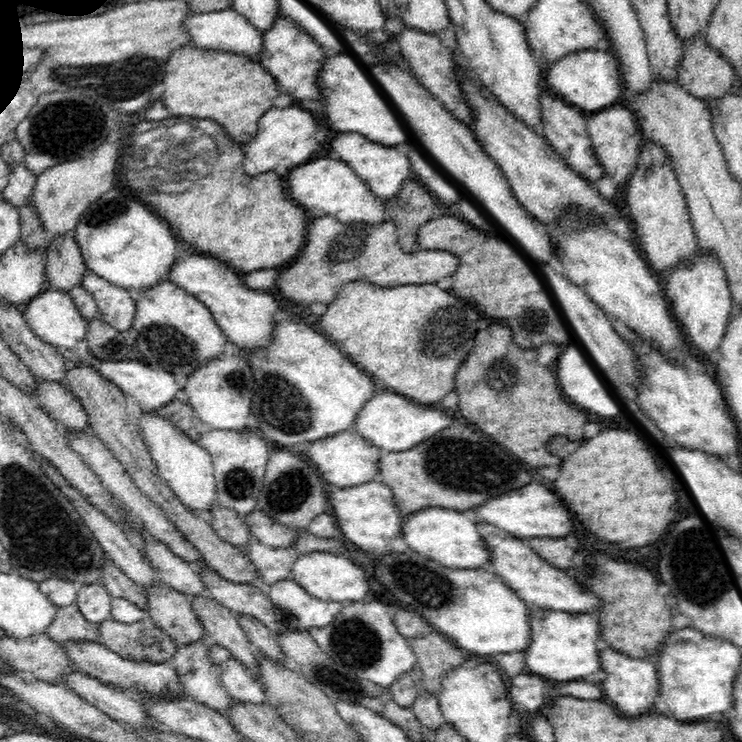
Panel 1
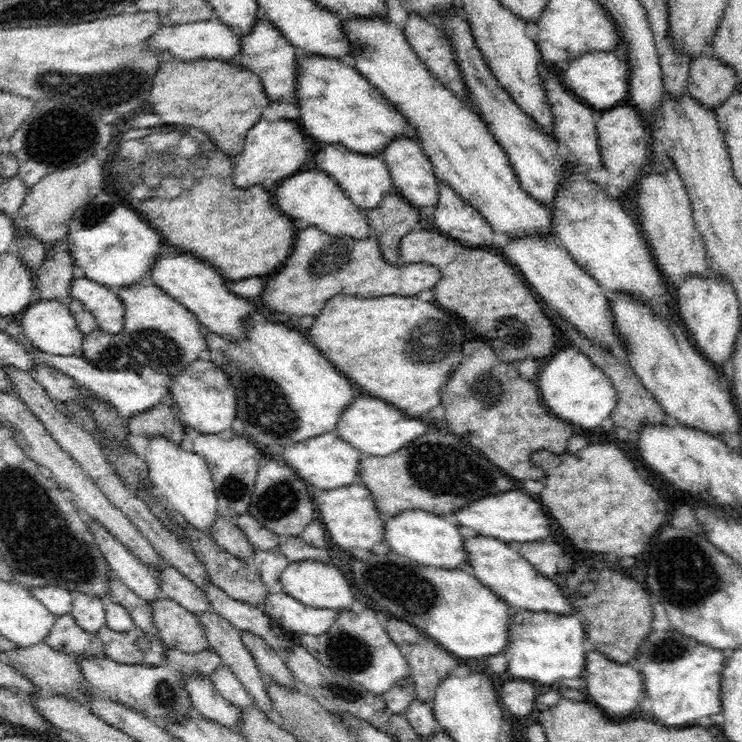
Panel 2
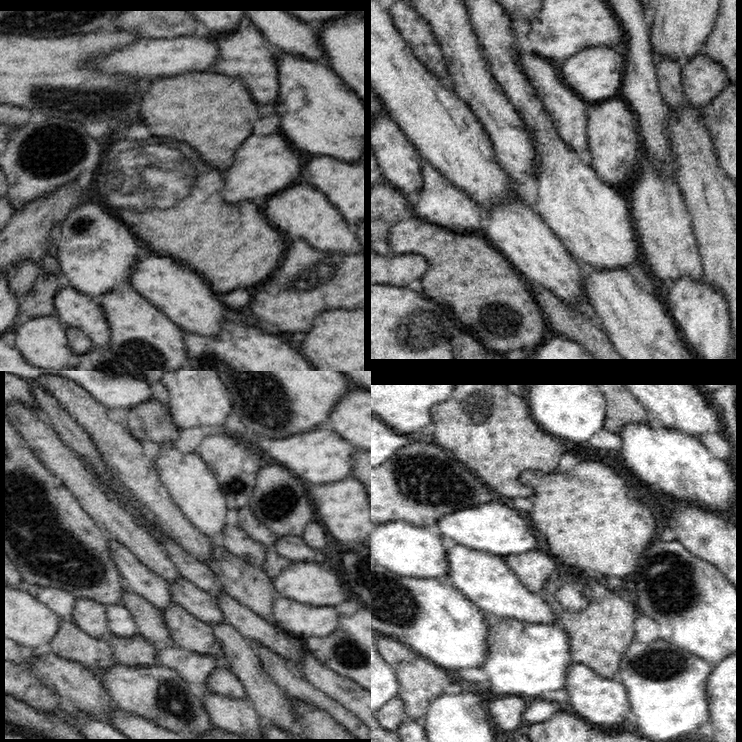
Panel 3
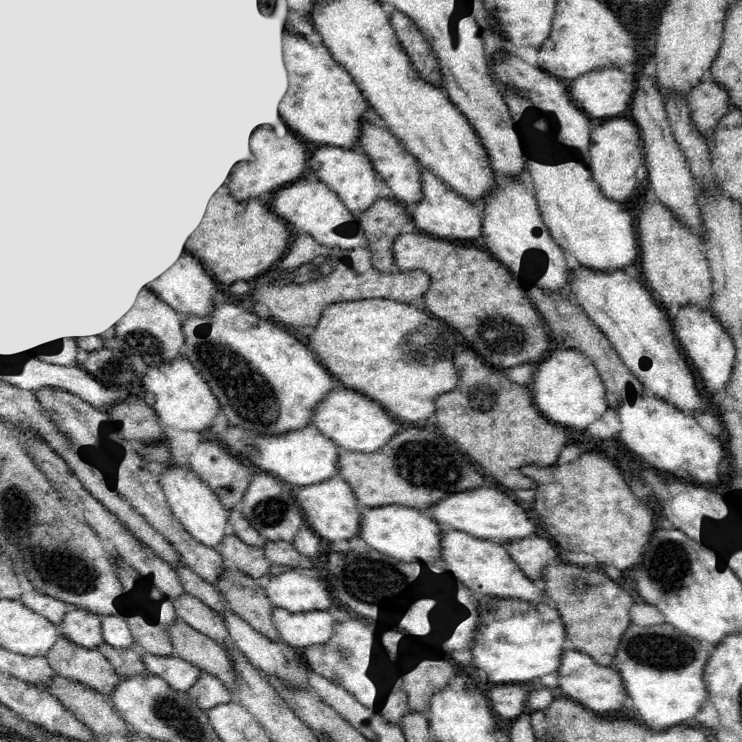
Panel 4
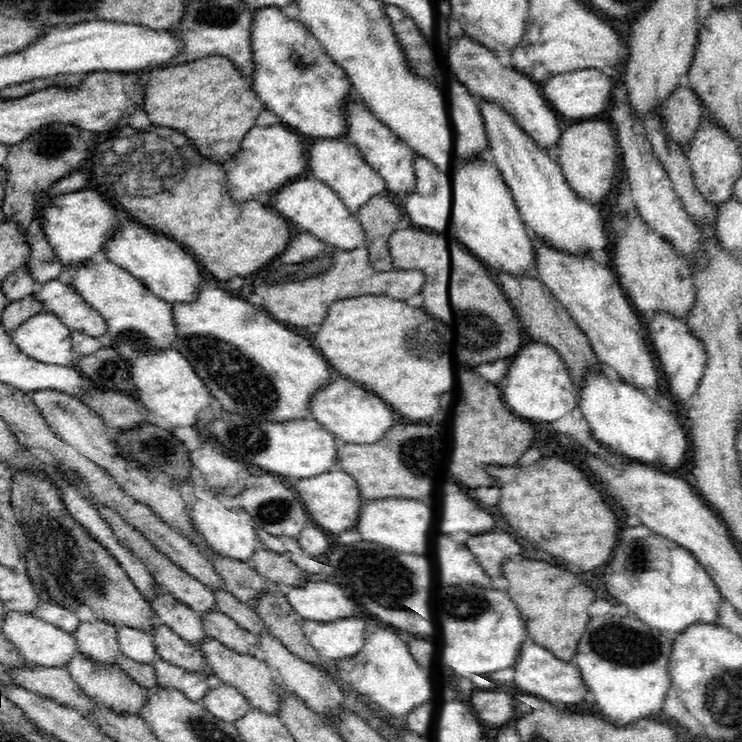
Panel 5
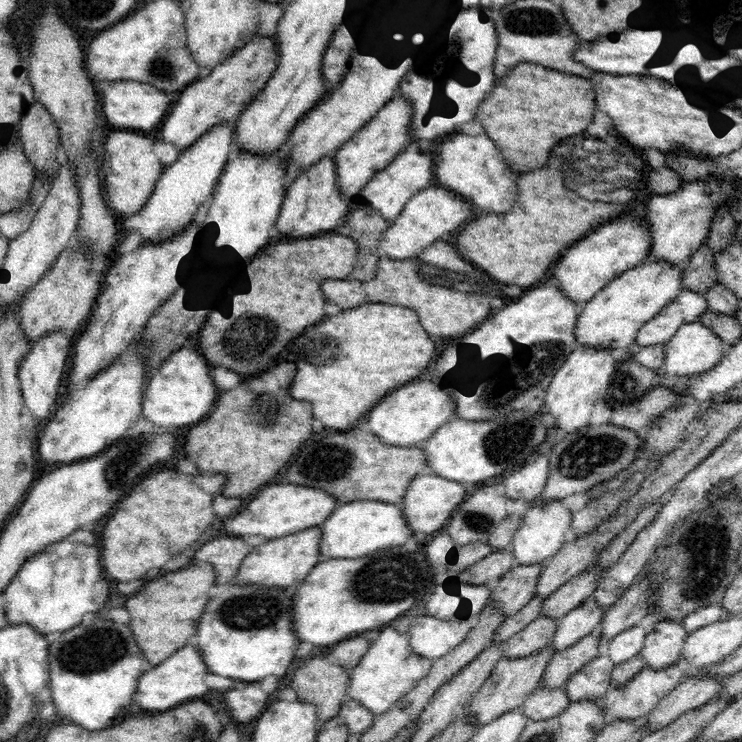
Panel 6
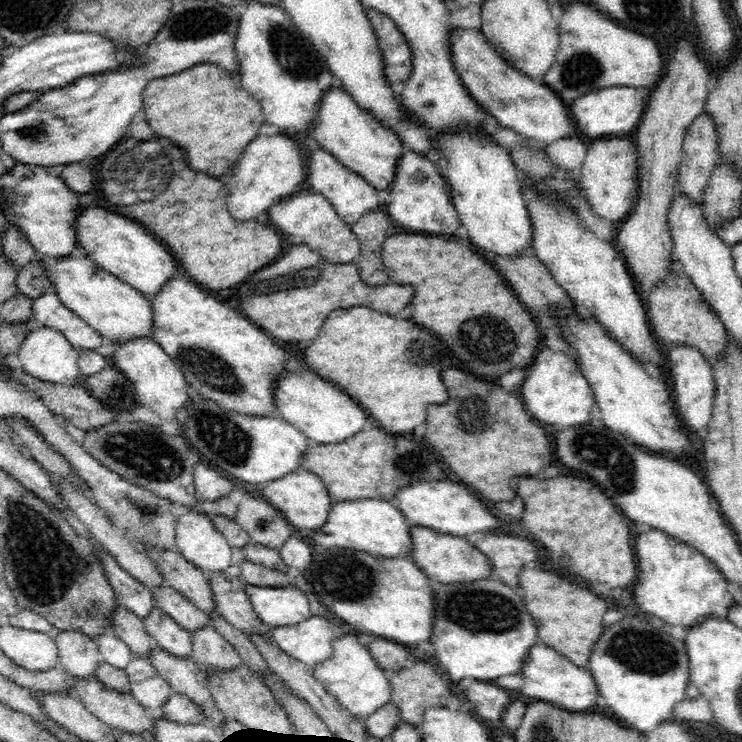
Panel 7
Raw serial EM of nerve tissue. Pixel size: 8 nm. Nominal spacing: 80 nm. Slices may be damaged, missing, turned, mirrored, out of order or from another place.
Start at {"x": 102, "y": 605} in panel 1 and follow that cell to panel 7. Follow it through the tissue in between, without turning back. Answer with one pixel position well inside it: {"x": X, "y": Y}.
{"x": 78, "y": 653}

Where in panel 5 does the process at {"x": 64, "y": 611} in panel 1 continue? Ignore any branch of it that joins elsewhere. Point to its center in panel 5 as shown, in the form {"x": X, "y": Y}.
{"x": 107, "y": 685}

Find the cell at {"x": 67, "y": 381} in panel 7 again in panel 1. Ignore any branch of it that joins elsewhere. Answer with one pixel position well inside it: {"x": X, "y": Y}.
{"x": 54, "y": 317}

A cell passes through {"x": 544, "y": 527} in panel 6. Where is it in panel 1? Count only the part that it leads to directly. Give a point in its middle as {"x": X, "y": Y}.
{"x": 189, "y": 470}

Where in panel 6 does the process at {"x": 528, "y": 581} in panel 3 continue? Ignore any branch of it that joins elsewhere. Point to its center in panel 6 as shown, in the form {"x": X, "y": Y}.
{"x": 225, "y": 554}

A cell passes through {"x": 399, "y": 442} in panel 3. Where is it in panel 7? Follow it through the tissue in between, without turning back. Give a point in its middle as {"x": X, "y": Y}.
{"x": 326, "y": 416}

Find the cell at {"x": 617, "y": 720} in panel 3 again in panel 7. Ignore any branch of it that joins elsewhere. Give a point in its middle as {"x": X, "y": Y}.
{"x": 549, "y": 677}

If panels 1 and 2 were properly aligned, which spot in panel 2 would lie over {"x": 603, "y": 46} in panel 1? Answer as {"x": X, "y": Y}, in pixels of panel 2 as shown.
{"x": 611, "y": 40}

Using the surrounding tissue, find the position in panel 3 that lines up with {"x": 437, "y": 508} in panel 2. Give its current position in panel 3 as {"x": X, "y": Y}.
{"x": 431, "y": 521}

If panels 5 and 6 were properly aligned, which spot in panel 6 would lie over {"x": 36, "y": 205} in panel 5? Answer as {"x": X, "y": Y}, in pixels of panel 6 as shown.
{"x": 700, "y": 211}

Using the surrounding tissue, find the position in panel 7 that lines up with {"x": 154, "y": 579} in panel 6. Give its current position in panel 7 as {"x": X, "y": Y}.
{"x": 587, "y": 579}

